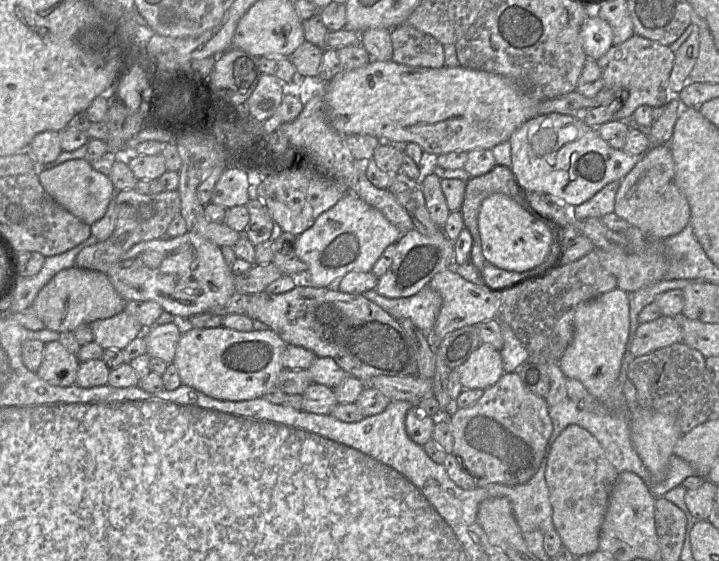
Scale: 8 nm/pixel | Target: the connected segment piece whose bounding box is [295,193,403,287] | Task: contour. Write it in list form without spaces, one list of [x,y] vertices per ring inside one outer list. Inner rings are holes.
[[[348,193],[332,208],[320,214],[309,229],[297,236],[295,253],[308,266],[302,280],[314,287],[333,287],[351,271],[370,272],[384,250],[390,244],[396,243],[402,235],[403,233],[378,209],[355,194]]]

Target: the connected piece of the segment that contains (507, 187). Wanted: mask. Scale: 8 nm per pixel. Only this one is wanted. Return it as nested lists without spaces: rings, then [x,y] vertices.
[[[496,164],[488,173],[478,177],[471,177],[466,182],[465,195],[460,212],[464,227],[469,230],[473,239],[470,254],[474,266],[479,272],[483,271],[486,261],[483,256],[478,230],[479,209],[483,200],[495,193],[501,193],[510,197],[538,219],[536,216],[538,213],[529,205],[525,192],[518,185],[509,167]]]

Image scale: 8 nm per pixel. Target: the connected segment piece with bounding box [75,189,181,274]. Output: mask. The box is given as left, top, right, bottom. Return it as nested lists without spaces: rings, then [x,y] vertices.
[[[134,189],[116,191],[117,222],[112,235],[96,244],[82,249],[75,261],[75,267],[107,273],[110,268],[134,245],[167,235],[171,221],[181,213],[178,190],[162,191],[158,194],[140,194]]]

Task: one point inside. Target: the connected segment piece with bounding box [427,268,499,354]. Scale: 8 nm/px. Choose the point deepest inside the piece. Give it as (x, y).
(464, 304)

